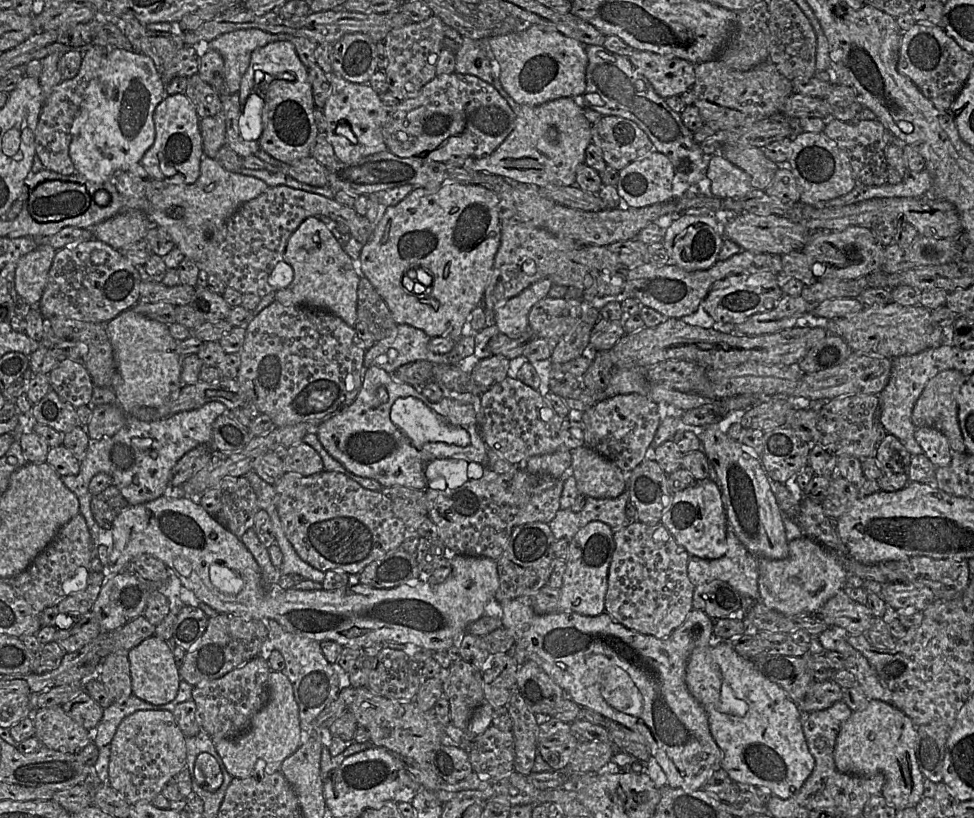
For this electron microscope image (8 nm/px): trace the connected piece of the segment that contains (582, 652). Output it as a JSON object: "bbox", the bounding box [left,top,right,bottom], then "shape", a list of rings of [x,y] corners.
{"bbox":[500,597,721,791],"shape":[[[519,597],[509,601],[503,601],[500,605],[502,608],[502,627],[514,636],[516,646],[522,647],[526,660],[533,661],[539,665],[551,677],[551,679],[562,688],[565,694],[567,694],[567,697],[578,704],[581,708],[593,710],[608,720],[617,722],[626,728],[639,733],[646,741],[652,758],[656,760],[664,772],[666,776],[666,786],[683,789],[685,791],[701,790],[711,773],[715,769],[720,768],[721,750],[711,735],[708,717],[702,706],[689,692],[685,681],[686,665],[692,651],[698,647],[710,645],[711,642],[715,640],[713,636],[715,620],[711,619],[703,610],[692,609],[685,621],[667,637],[656,638],[652,635],[642,634],[626,628],[621,623],[616,622],[607,612],[603,612],[597,616],[585,616],[575,612],[564,611],[539,615],[533,610],[531,597]]]}

